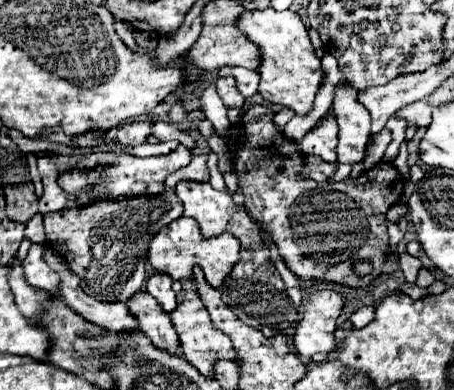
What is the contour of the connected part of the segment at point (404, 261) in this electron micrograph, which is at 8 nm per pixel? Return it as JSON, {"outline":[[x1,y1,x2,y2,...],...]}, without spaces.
{"outline":[[401,241,399,245,397,245,397,261,399,261,399,267,401,267,401,271,403,271,403,275,405,275,405,279,409,281,409,283,413,283,415,281,415,277,417,277,417,271,423,267,421,265,421,261,419,259,415,259,415,257,411,257,409,253,407,253,407,243,405,241]]}

